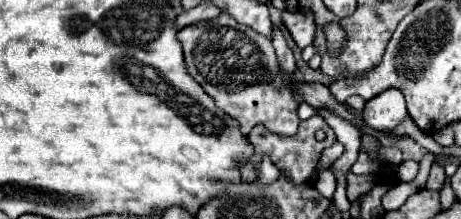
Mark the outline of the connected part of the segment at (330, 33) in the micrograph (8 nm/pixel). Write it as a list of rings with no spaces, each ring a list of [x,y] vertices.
[[[328,24],[326,28],[324,28],[324,32],[326,32],[326,38],[328,38],[328,48],[330,48],[330,52],[332,54],[338,54],[340,52],[340,46],[344,44],[344,32],[342,32],[342,28],[338,26],[338,24]]]

